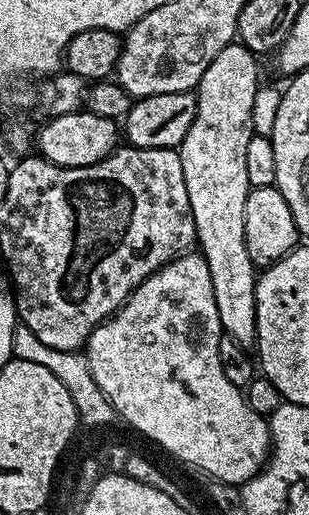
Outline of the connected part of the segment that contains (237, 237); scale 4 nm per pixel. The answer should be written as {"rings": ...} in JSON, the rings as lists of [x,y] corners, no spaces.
{"rings":[[[237,40],[211,60],[195,88],[195,120],[191,128],[187,128],[179,147],[187,200],[191,200],[191,216],[197,229],[196,245],[205,258],[207,272],[211,272],[211,288],[215,288],[215,308],[219,308],[221,329],[246,348],[257,341],[255,292],[259,270],[247,252],[243,228],[251,189],[247,180],[247,144],[255,133],[253,105],[257,102],[257,62],[258,55]]]}

